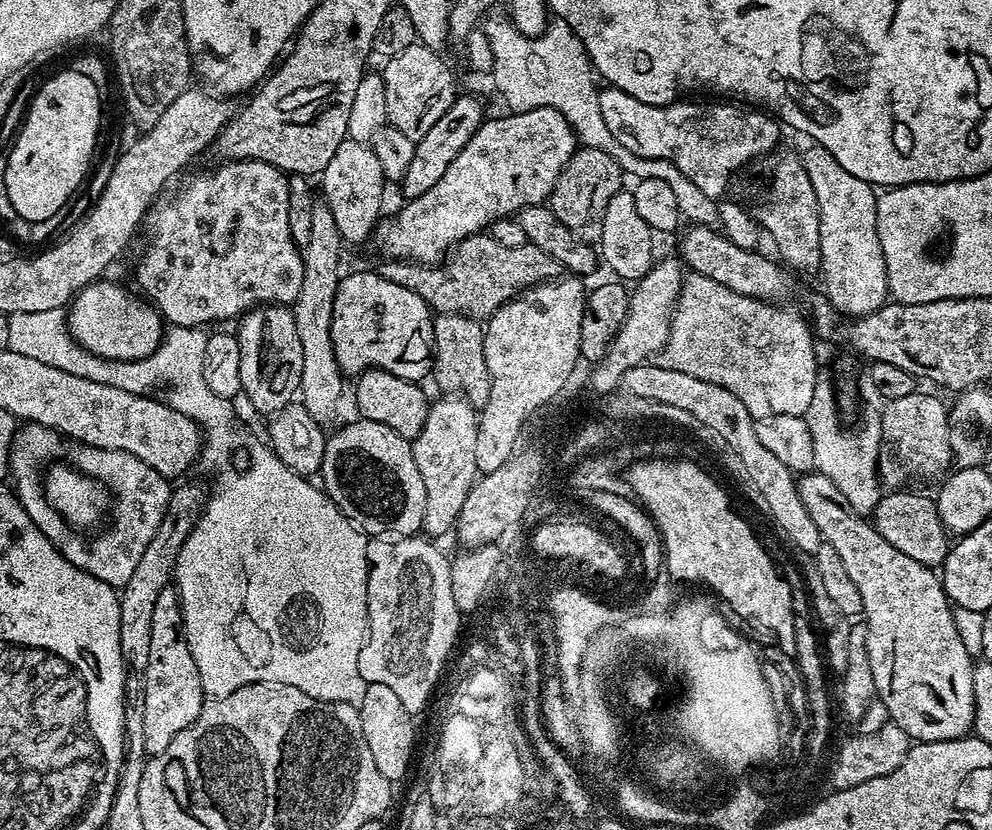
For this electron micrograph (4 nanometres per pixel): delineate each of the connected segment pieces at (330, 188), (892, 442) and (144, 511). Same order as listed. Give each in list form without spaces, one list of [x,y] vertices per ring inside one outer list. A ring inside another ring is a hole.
[[[347,139],[338,146],[338,154],[330,158],[322,173],[324,192],[322,198],[338,222],[341,241],[360,244],[369,239],[378,221],[381,219],[380,207],[384,204],[385,174],[374,149],[362,141]]]
[[[923,390],[889,401],[883,412],[879,450],[878,475],[881,483],[887,489],[900,490],[909,487],[910,482],[941,479],[954,462],[950,446],[951,425],[947,403]]]
[[[21,423],[12,439],[11,452],[8,456],[10,480],[14,485],[14,491],[22,502],[26,514],[30,514],[34,526],[38,526],[38,530],[46,534],[50,543],[70,563],[84,572],[89,572],[95,580],[106,582],[111,588],[119,590],[126,582],[130,582],[130,577],[138,567],[138,561],[146,551],[146,546],[150,546],[154,534],[158,534],[158,526],[162,526],[162,518],[166,514],[174,491],[173,485],[168,485],[171,484],[169,477],[158,474],[154,466],[142,462],[142,458],[134,458],[134,454],[126,454],[122,450],[77,447],[75,467],[79,468],[85,476],[99,480],[109,493],[116,492],[116,501],[113,504],[111,501],[110,504],[112,525],[92,541],[83,540],[80,537],[83,535],[70,527],[69,521],[60,515],[60,511],[48,499],[42,483],[44,464],[51,465],[53,461],[60,458],[55,456],[63,454],[63,443],[65,444],[65,441],[55,428],[47,428],[41,424]]]

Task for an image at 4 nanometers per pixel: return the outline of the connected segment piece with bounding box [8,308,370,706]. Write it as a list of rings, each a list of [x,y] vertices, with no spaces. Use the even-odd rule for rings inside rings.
[[[55,308],[54,310],[30,310],[29,312],[14,312],[8,316],[8,325],[10,326],[10,342],[8,343],[9,352],[17,352],[23,354],[25,358],[35,358],[38,362],[46,362],[46,366],[58,366],[58,370],[66,370],[66,374],[78,374],[78,378],[90,378],[90,382],[102,382],[106,386],[118,386],[118,390],[130,390],[134,394],[143,396],[151,393],[151,388],[168,388],[168,396],[166,395],[166,402],[174,410],[178,410],[180,414],[186,414],[189,418],[196,421],[197,424],[202,426],[202,451],[199,458],[199,463],[209,464],[212,468],[224,468],[220,472],[220,477],[216,480],[216,489],[210,492],[204,505],[204,511],[200,514],[200,519],[192,527],[192,533],[186,538],[186,542],[182,546],[182,550],[178,554],[178,562],[176,563],[176,571],[174,573],[174,587],[177,592],[180,593],[180,609],[182,610],[182,618],[184,619],[184,641],[190,646],[190,654],[194,658],[194,662],[198,666],[198,674],[200,675],[200,681],[204,687],[205,697],[215,698],[218,696],[225,696],[226,694],[234,694],[242,686],[247,684],[257,684],[258,682],[286,682],[286,686],[298,686],[298,690],[302,690],[306,694],[310,694],[310,698],[318,698],[319,700],[329,700],[330,702],[346,702],[347,704],[359,705],[362,702],[362,698],[366,698],[366,690],[368,684],[362,678],[362,674],[358,670],[358,654],[362,654],[362,646],[364,645],[364,639],[368,636],[368,569],[370,567],[368,563],[368,542],[369,537],[365,535],[363,531],[357,525],[353,524],[351,520],[345,516],[344,511],[336,505],[336,503],[328,497],[327,492],[323,487],[312,485],[313,481],[307,476],[300,476],[294,470],[290,470],[290,466],[286,466],[286,462],[282,462],[282,458],[275,452],[263,439],[259,440],[252,432],[247,432],[246,429],[240,425],[240,420],[236,417],[236,412],[232,409],[234,406],[232,400],[222,398],[218,394],[214,394],[214,390],[210,390],[210,386],[206,386],[204,381],[204,374],[202,371],[203,360],[206,358],[206,342],[208,341],[209,333],[205,331],[203,327],[198,328],[182,328],[179,326],[172,326],[164,333],[164,341],[158,346],[158,350],[154,350],[154,354],[150,354],[146,358],[141,360],[107,360],[101,356],[95,356],[93,352],[86,351],[82,345],[72,336],[72,333],[68,330],[68,317],[64,308]]]

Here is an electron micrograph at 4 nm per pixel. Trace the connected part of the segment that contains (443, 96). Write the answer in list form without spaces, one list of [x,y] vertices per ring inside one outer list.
[[[419,42],[411,44],[398,53],[387,57],[382,75],[386,88],[387,123],[406,134],[406,137],[418,141],[450,110],[458,95],[456,80],[448,69],[448,64],[439,51],[430,49]]]

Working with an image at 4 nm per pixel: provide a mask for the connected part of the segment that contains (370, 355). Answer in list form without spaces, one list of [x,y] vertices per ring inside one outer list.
[[[379,271],[352,272],[341,275],[340,285],[334,300],[332,315],[332,341],[334,354],[338,358],[338,366],[345,377],[356,378],[369,368],[381,368],[398,378],[423,381],[423,376],[434,368],[434,330],[432,322],[434,313],[428,304],[414,294],[414,290],[406,290],[406,286],[398,286],[398,282],[390,282],[380,276]]]

